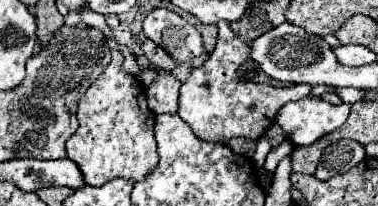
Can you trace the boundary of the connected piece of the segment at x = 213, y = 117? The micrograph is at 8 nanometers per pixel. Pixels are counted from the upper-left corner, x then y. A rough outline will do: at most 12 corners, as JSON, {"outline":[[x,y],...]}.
{"outline":[[218,21],[178,115],[202,141],[260,139],[310,85],[238,77],[250,47]]}

